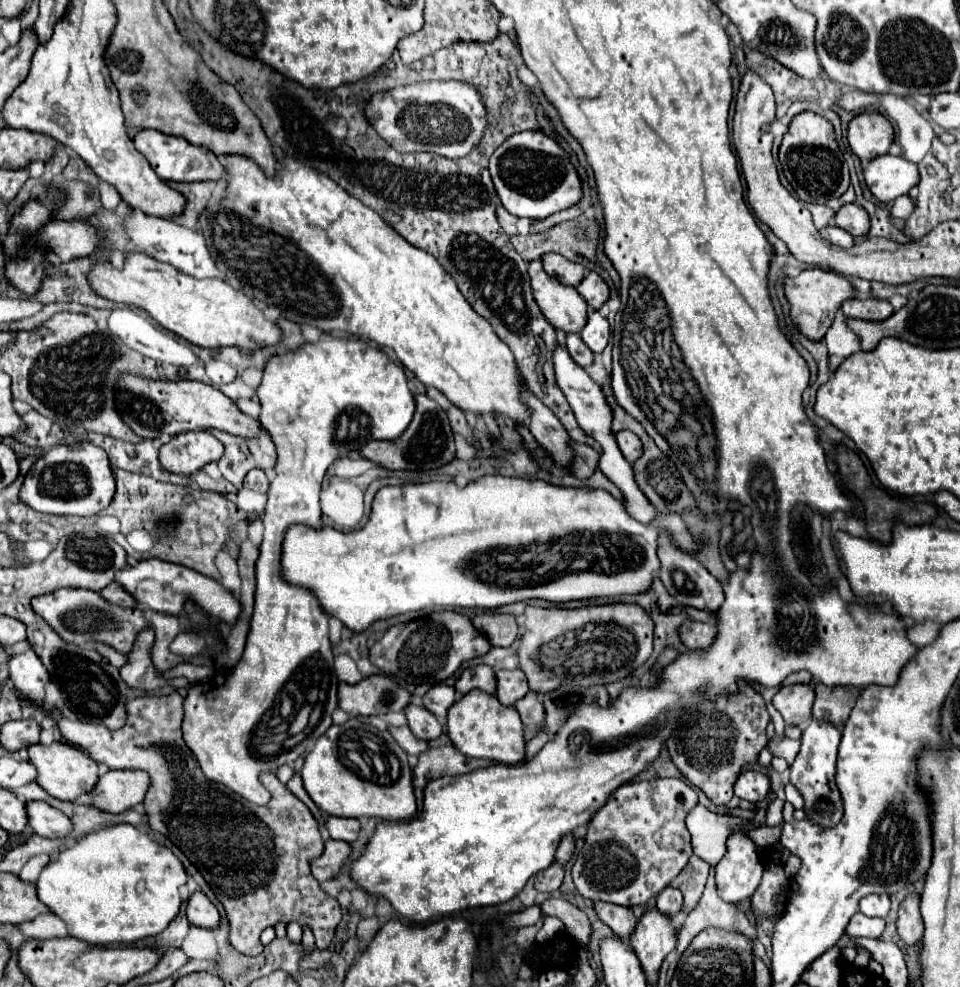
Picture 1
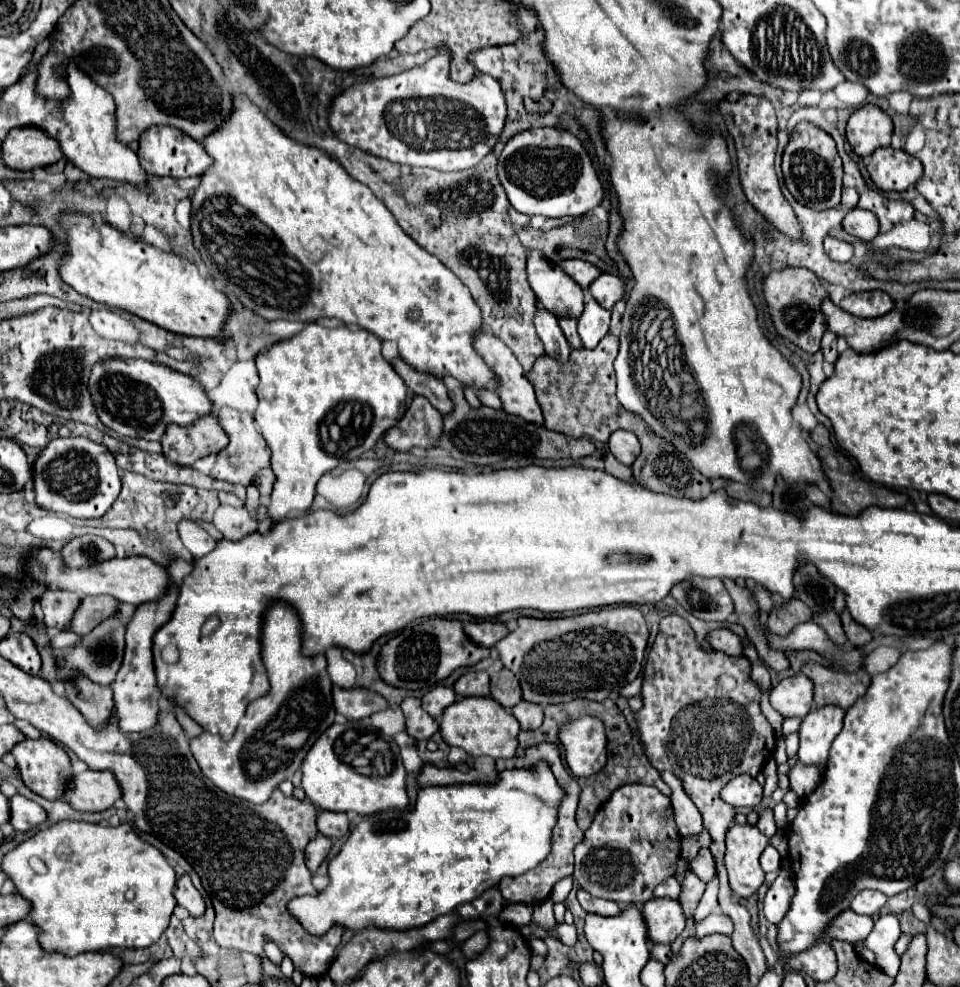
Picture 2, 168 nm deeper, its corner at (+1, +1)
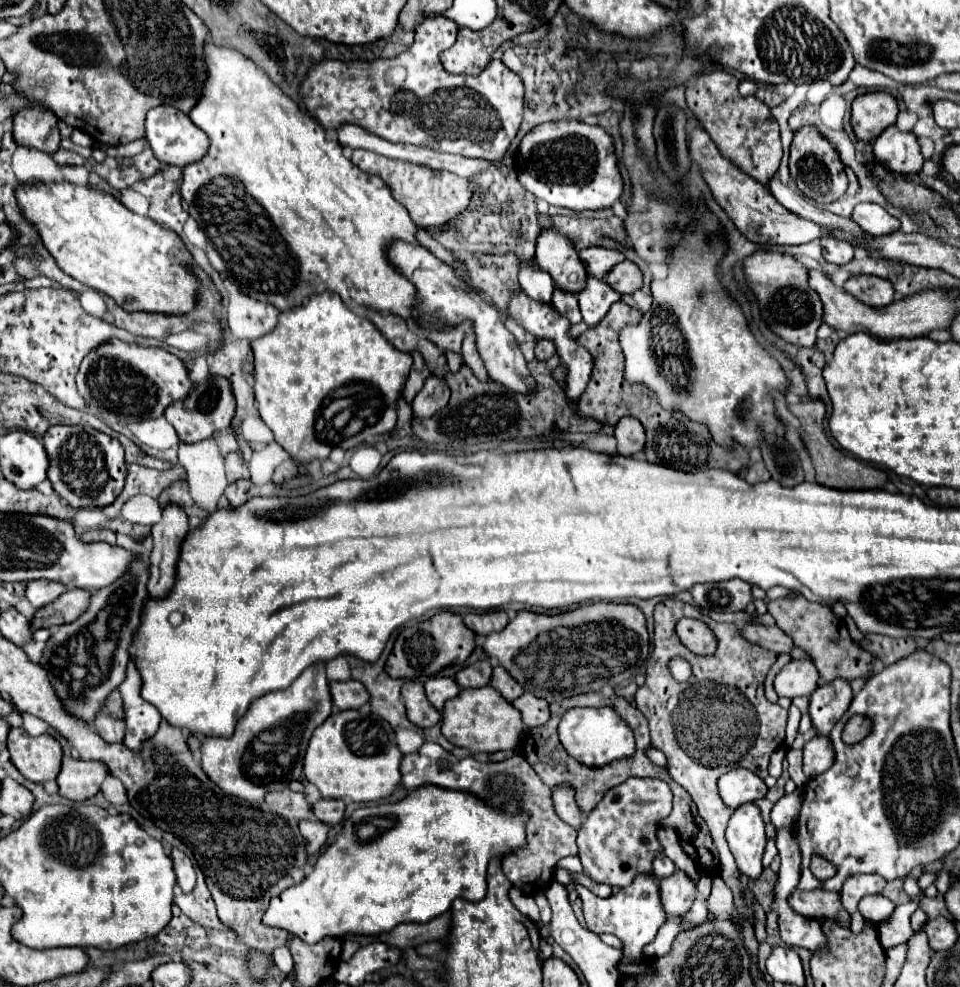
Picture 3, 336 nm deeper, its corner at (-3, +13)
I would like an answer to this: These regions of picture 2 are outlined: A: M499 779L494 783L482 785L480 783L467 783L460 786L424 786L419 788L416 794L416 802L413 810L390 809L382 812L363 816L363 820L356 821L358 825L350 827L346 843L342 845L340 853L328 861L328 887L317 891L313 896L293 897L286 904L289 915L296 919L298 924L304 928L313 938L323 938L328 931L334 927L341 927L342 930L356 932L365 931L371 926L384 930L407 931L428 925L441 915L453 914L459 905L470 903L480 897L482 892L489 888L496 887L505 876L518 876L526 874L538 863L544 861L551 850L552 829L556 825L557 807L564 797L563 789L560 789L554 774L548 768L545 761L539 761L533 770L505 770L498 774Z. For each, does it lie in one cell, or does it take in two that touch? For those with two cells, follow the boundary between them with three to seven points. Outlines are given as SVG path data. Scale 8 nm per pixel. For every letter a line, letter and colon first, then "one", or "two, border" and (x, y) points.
A: one

